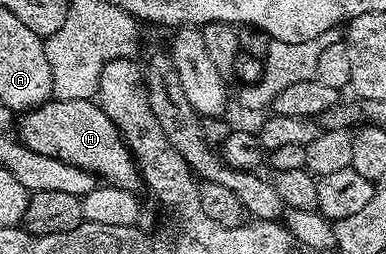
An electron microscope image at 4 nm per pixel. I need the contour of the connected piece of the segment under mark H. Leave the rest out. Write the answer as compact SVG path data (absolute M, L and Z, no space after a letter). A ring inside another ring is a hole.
M53 99L37 108L25 110L19 116L18 129L19 125L18 139L32 151L82 167L114 187L133 191L141 188L140 171L123 133L95 100Z

